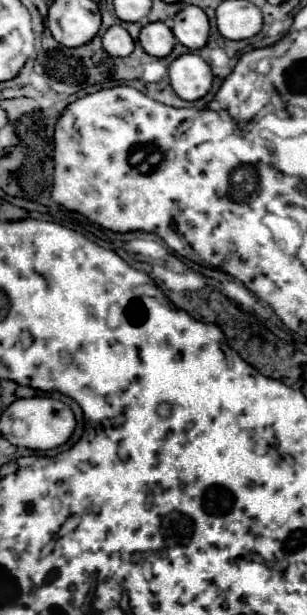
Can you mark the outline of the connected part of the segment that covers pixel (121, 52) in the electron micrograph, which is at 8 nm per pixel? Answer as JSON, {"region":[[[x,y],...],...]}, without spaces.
{"region":[[[111,26],[103,36],[103,48],[111,56],[129,56],[135,48],[135,42],[123,26]]]}

